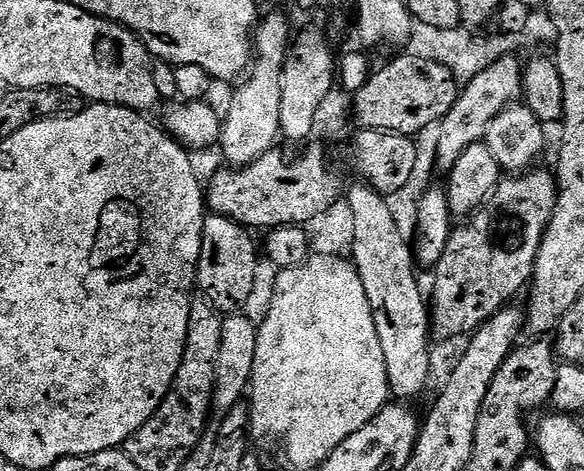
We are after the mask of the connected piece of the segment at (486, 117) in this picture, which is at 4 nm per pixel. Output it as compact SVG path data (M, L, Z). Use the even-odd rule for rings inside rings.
M505 54L497 58L491 66L486 67L466 84L459 91L459 96L451 106L451 110L437 125L436 166L442 174L451 171L468 147L485 139L487 129L496 116L521 99L523 71L520 69L520 64L517 64L511 56Z

